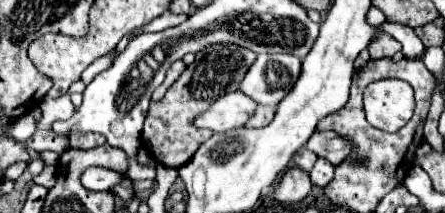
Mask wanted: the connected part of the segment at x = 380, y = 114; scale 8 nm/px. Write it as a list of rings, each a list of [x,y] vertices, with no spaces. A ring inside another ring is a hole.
[[[381,79],[363,93],[367,121],[383,131],[399,131],[413,115],[413,87],[401,79]]]

